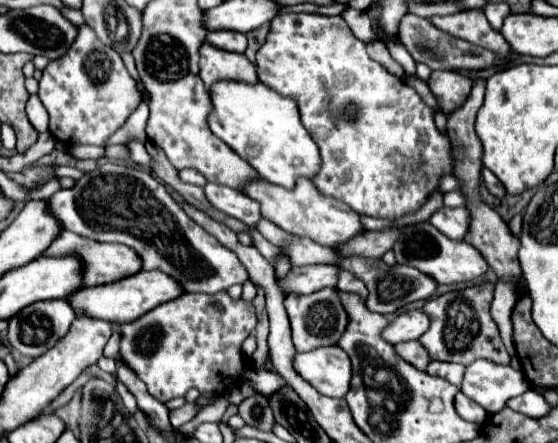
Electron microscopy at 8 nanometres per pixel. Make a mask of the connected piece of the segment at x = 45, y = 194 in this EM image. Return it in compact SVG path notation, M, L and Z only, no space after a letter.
M57 177L49 180L43 187L41 187L40 191L33 191L31 195L35 195L35 200L39 199L48 199L55 192L61 189L61 184Z

